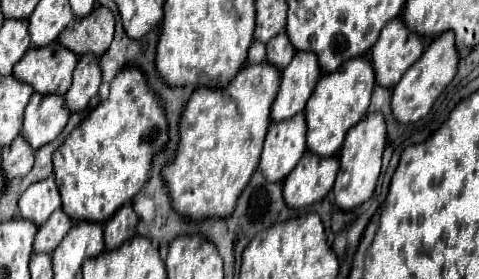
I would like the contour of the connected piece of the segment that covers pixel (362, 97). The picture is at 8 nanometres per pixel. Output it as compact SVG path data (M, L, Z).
M352 58L350 62L344 62L336 72L324 74L316 84L310 102L304 108L308 124L306 134L308 150L318 156L336 156L336 152L340 152L344 144L346 132L366 116L374 86L376 86L374 68L364 58Z

